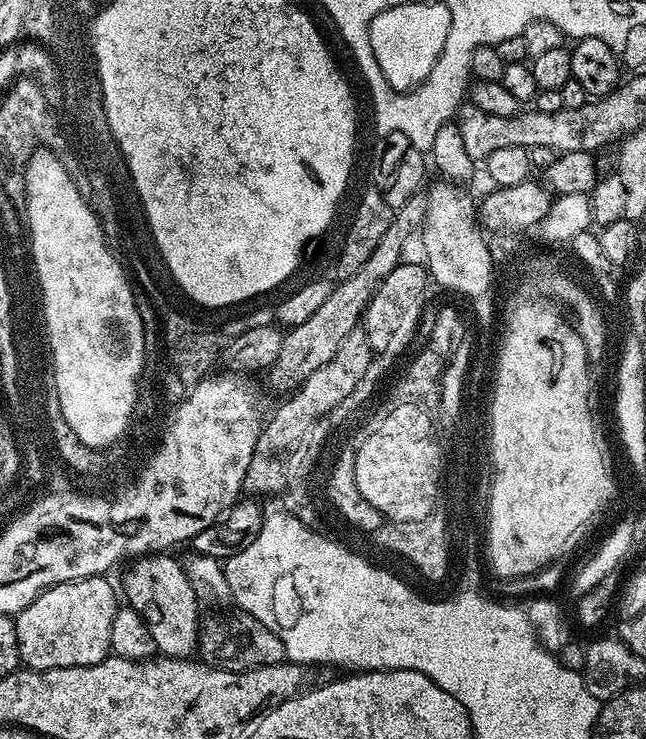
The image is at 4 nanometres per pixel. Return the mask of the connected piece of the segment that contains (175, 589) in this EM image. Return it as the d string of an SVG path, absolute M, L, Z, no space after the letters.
M145 554L139 558L133 559L131 561L132 569L129 570L128 573L124 576L124 592L122 588L122 596L126 599L127 607L133 608L145 622L146 627L150 630L150 635L154 638L154 642L156 643L156 651L157 653L166 655L166 656L174 656L177 658L188 658L193 655L197 651L198 648L198 633L202 627L202 615L200 616L200 608L202 608L201 601L196 599L196 591L194 590L194 586L190 586L190 578L186 578L186 574L184 573L184 565L178 559L175 560L174 557L168 556L172 554L156 554L160 556L152 556L153 554Z

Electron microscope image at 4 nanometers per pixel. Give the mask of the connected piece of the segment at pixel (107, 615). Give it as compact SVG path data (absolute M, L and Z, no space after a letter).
M107 575L87 576L81 580L71 580L65 584L55 584L46 589L30 606L26 606L15 617L16 633L18 634L18 650L21 661L27 667L69 668L70 666L90 666L103 660L110 652L111 623L118 609L118 592L112 589Z

